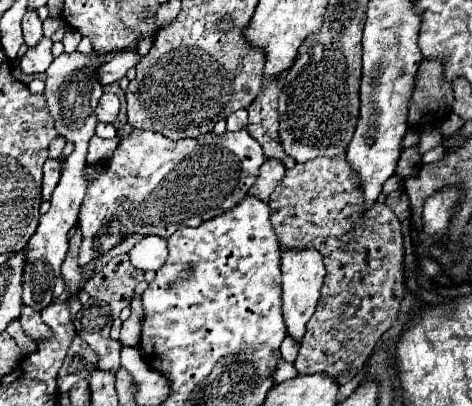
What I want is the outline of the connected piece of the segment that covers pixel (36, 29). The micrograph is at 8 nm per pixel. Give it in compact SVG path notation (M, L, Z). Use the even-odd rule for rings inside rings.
M27 11L23 17L23 37L27 45L35 45L39 43L39 39L43 37L41 31L41 19L37 15L37 11Z

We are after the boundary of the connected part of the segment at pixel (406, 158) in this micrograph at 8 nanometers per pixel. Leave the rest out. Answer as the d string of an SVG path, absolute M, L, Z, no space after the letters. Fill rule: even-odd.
M418 146L401 153L395 173L401 177L408 177L417 173L421 166L421 155L418 152Z

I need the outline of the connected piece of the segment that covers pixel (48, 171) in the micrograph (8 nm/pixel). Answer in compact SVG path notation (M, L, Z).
M47 159L43 165L43 199L45 201L51 197L55 185L59 183L59 175L61 175L59 159Z

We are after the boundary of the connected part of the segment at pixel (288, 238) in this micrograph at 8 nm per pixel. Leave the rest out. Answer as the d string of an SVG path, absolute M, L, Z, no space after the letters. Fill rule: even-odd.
M319 157L309 163L297 163L287 169L285 179L277 185L269 199L271 225L279 237L281 247L313 247L317 249L327 267L325 283L321 287L321 297L313 317L309 319L309 329L303 335L295 367L299 373L329 373L339 385L345 385L355 377L355 373L365 365L373 353L373 345L381 335L393 325L399 315L399 305L405 293L403 279L403 235L401 223L395 213L385 205L373 205L369 211L363 207L363 193L359 191L359 181L345 157Z

